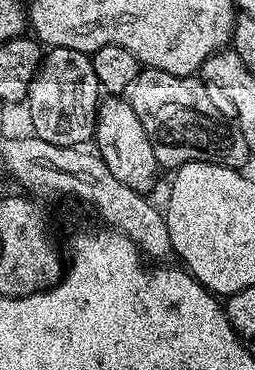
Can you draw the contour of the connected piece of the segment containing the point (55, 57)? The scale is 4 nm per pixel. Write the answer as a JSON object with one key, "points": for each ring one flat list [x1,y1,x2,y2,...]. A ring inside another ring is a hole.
{"points":[[51,48,50,51,42,57,41,63,35,69,31,76,31,89,27,92,29,105,29,116,33,127,34,135,45,138,45,142,53,142,57,146,66,148,76,147,67,136,67,108,71,108,71,100,79,96,79,80,83,76,92,76,97,71,90,55,77,50,68,48]]}

